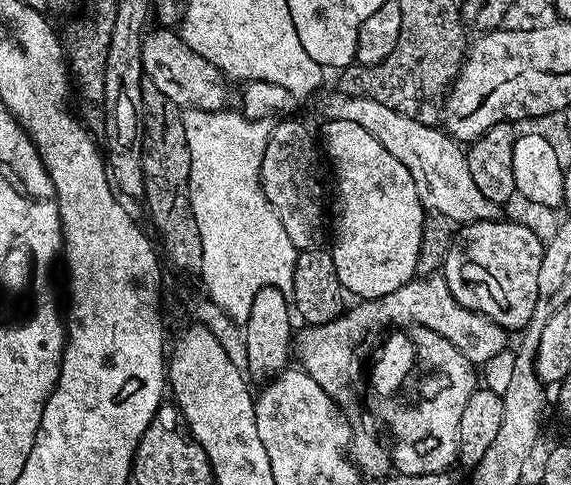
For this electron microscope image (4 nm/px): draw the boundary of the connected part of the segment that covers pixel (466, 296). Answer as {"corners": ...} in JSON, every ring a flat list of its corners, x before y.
{"corners":[[505,217,467,223,457,228,454,244,450,247,441,274,446,276,452,297,456,297,456,301,464,305,464,309,472,309,488,317,496,325,506,328,507,332,518,333,530,324,532,309,536,309,543,246,543,236,538,236,532,228,525,227,522,223,509,223]]}

